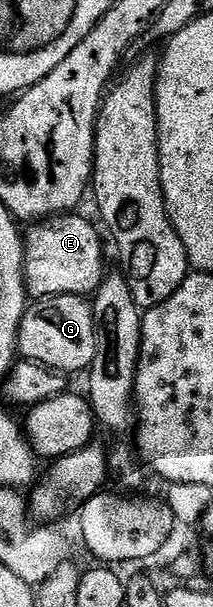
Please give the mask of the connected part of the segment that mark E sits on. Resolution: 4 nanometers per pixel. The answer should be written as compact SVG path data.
M80 214L53 216L31 225L24 237L24 284L32 298L46 296L91 297L106 275L101 229Z

